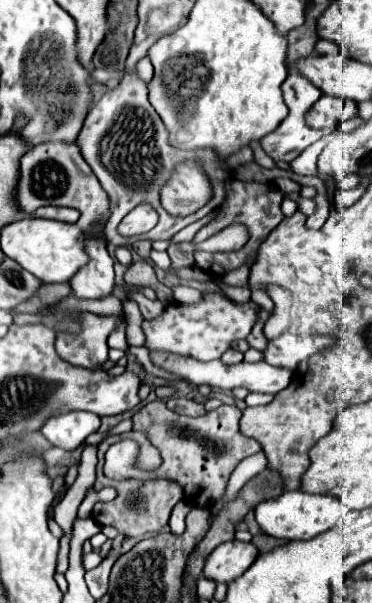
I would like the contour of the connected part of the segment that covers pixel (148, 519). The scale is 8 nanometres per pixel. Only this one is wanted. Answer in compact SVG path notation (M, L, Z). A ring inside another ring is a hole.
M102 474L102 478L96 478L94 488L102 490L104 486L116 488L116 498L110 502L98 502L92 510L92 518L100 526L114 526L120 534L126 538L136 538L144 534L154 534L162 530L168 524L172 508L184 498L182 488L168 480L152 480L152 482L138 482L138 480L110 480ZM140 490L140 492L138 492ZM138 494L140 494L140 506L138 506Z

